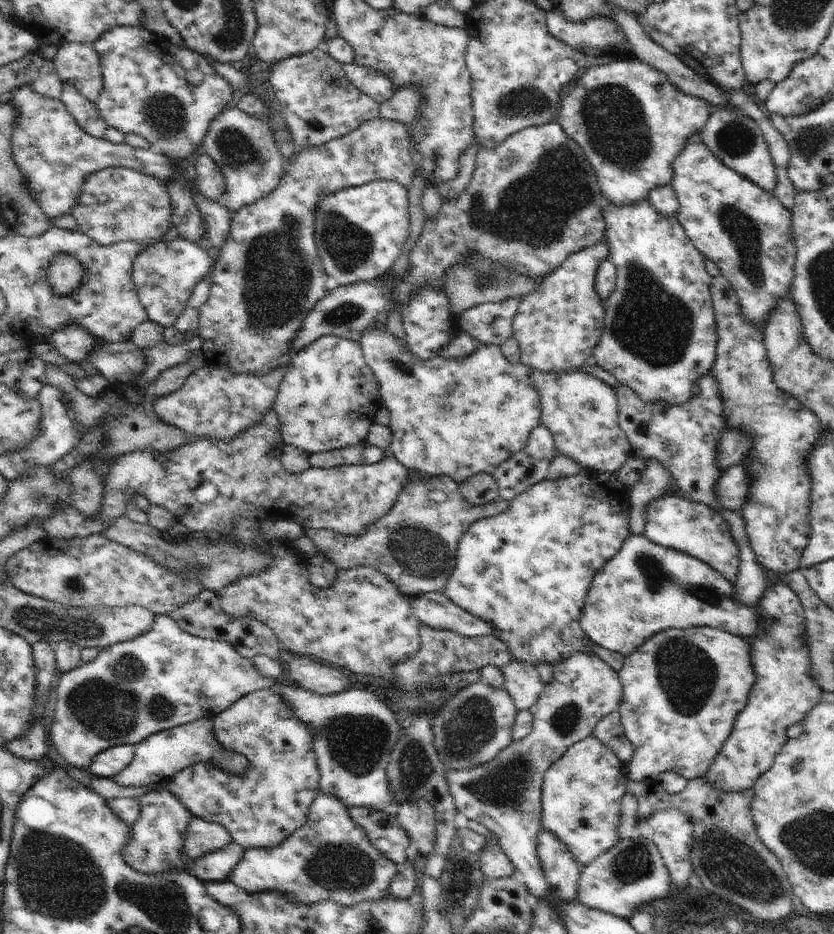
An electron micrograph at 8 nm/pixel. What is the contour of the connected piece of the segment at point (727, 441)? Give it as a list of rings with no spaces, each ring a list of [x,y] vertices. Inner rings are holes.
[[[725,431],[717,444],[716,466],[722,473],[733,467],[746,456],[751,440],[741,431]]]

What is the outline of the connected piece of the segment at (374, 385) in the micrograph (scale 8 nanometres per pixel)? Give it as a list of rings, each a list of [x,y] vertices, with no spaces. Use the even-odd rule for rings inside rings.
[[[324,335],[292,356],[288,372],[279,384],[273,409],[278,415],[279,431],[284,444],[298,446],[311,455],[364,441],[370,425],[374,423],[376,411],[382,406],[379,382],[366,364],[360,344],[340,336]]]

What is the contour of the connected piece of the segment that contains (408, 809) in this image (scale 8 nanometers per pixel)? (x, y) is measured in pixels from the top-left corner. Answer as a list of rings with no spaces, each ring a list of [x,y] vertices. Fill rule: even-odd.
[[[430,802],[403,803],[396,814],[400,826],[416,842],[420,854],[428,858],[433,851],[437,823]]]

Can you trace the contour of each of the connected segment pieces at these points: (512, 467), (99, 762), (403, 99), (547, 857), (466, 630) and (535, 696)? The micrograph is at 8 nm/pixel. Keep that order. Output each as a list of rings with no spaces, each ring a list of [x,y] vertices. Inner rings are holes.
[[[542,424],[533,428],[523,449],[513,454],[491,473],[498,485],[499,497],[510,503],[522,492],[546,479],[550,463],[557,453],[555,440],[550,430]]]
[[[135,744],[110,747],[93,758],[88,771],[94,776],[111,779],[132,762],[136,747]]]
[[[410,87],[398,91],[386,102],[379,105],[379,116],[389,121],[398,121],[407,126],[419,113],[423,103],[422,90],[419,87]]]
[[[543,829],[537,836],[537,855],[546,878],[559,899],[577,896],[577,884],[582,867],[573,859],[566,844],[553,832]]]
[[[430,591],[411,599],[414,614],[424,625],[437,631],[448,631],[463,637],[494,635],[493,628],[483,620],[455,605],[444,593]]]
[[[512,659],[502,669],[505,678],[503,689],[508,691],[516,708],[519,711],[534,708],[545,689],[536,667]]]

